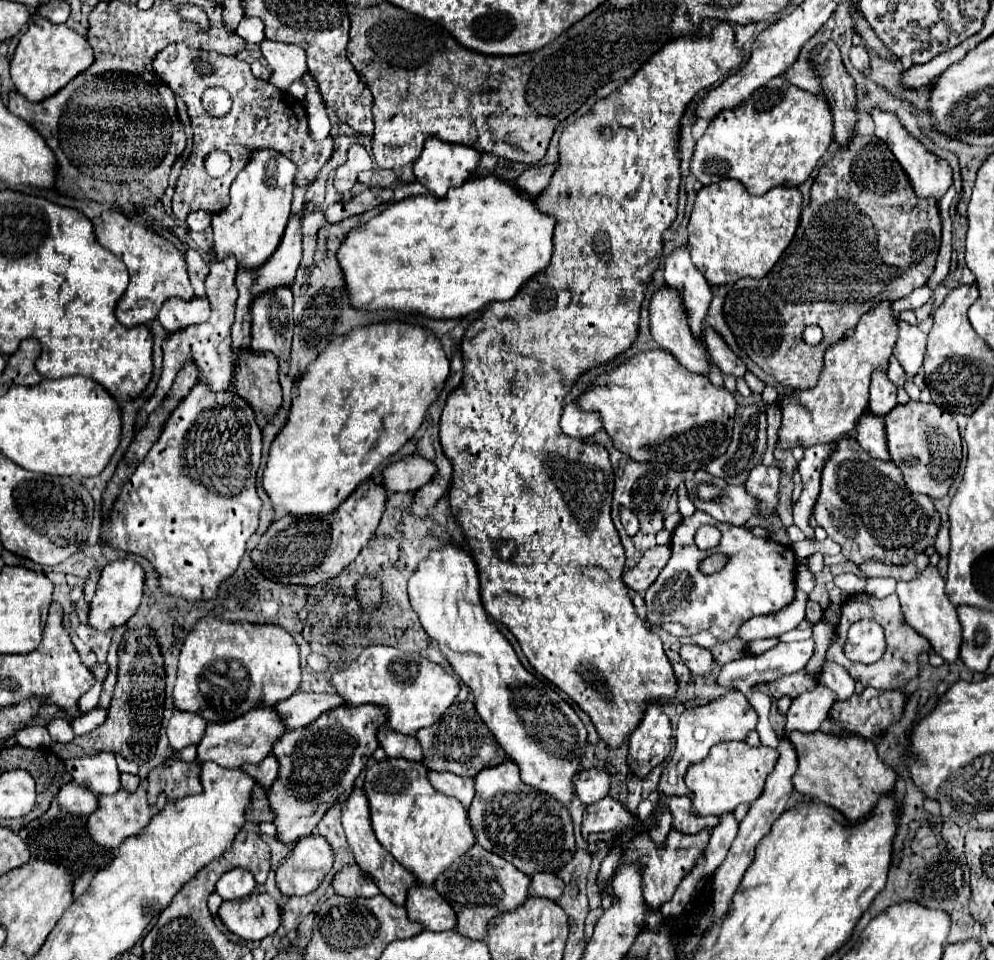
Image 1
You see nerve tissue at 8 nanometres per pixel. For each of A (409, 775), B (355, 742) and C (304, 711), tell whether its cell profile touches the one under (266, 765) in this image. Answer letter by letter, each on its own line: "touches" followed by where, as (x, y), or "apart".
A: apart
B: touches (278, 769)
C: apart

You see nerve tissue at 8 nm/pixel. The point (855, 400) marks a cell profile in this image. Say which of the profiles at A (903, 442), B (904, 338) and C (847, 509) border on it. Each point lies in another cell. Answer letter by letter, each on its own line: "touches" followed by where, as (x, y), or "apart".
A: apart
B: touches (897, 336)
C: touches (859, 418)

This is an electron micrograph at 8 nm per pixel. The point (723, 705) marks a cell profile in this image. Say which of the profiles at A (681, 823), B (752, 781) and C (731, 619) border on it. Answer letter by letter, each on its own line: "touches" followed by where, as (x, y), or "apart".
A: touches (673, 796)
B: touches (703, 760)
C: apart

